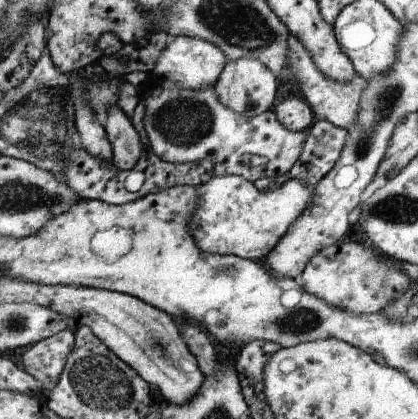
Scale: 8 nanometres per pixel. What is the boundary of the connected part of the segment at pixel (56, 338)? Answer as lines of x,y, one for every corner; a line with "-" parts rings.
65,329
30,347
22,354
24,371
42,384
45,388
42,398
45,399
49,391
56,386
62,370
66,366
66,358
72,352
75,344
75,332

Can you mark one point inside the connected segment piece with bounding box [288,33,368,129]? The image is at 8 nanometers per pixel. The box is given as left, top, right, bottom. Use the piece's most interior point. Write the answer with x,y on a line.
337,102

